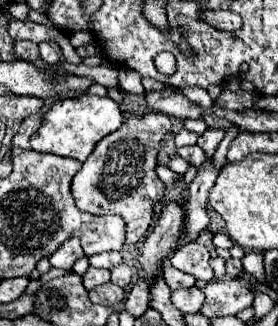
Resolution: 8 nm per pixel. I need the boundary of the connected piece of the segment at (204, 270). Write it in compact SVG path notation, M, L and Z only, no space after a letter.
M191 242L181 246L173 256L171 256L171 264L191 276L195 276L201 282L211 282L215 278L213 268L209 266L209 252L205 246Z

